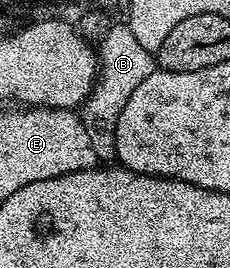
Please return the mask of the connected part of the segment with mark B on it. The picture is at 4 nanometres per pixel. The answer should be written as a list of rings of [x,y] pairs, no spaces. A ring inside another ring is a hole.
[[[125,22],[112,23],[106,38],[98,45],[97,53],[98,81],[93,85],[91,96],[81,106],[79,115],[98,161],[111,162],[116,159],[114,128],[118,124],[119,114],[136,87],[157,71],[156,57],[136,41],[135,34],[131,33]]]

